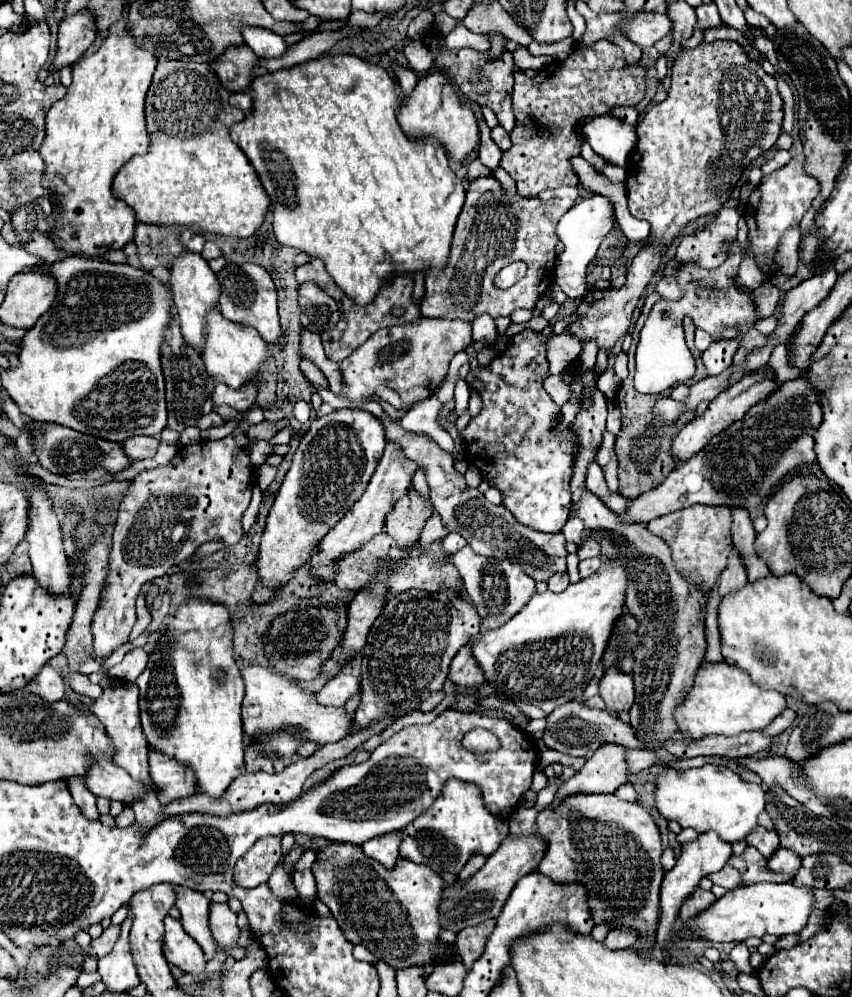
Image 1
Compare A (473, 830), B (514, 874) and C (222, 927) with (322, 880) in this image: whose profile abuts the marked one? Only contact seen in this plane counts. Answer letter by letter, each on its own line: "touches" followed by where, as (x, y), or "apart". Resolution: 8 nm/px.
A: touches (419, 863)
B: touches (438, 906)
C: apart

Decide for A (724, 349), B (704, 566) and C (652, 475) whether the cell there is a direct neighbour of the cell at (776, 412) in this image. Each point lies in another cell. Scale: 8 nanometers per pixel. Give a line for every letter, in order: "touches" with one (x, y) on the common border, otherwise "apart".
A: apart
B: touches (688, 506)
C: touches (656, 486)

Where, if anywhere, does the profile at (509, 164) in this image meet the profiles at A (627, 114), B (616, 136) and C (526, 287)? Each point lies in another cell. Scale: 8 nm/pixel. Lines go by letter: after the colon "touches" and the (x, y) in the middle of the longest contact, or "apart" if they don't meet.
A: touches (623, 106)
B: touches (588, 118)
C: touches (544, 191)

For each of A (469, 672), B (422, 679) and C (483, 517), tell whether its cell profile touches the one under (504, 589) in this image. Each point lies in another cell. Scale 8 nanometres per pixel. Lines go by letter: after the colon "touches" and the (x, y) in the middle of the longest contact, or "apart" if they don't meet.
A: apart
B: touches (475, 610)
C: touches (502, 558)

